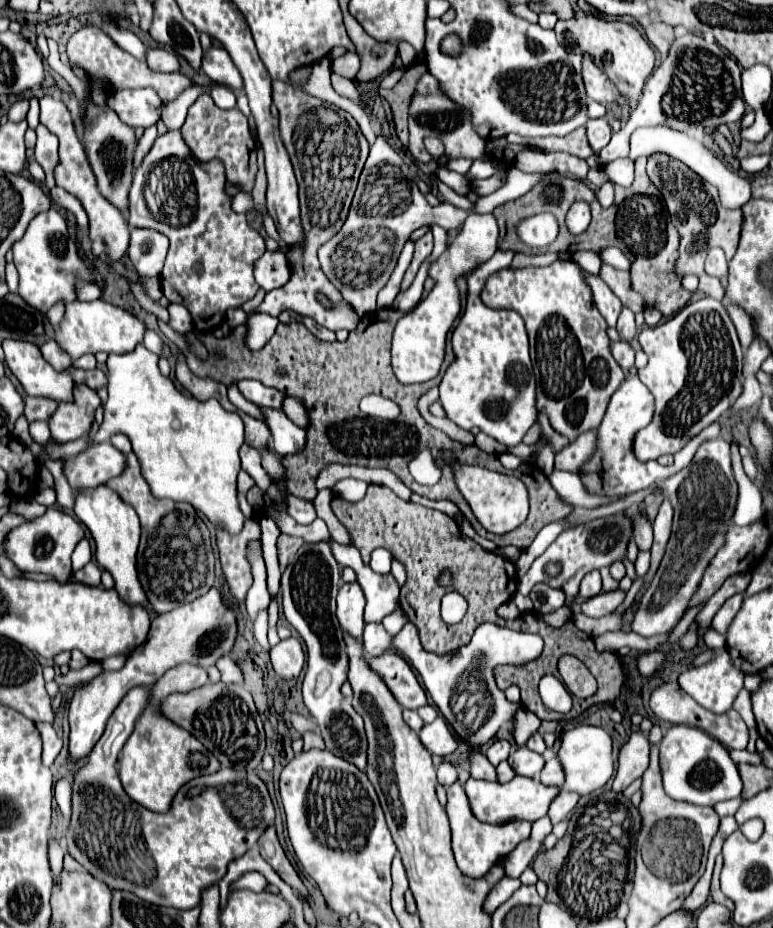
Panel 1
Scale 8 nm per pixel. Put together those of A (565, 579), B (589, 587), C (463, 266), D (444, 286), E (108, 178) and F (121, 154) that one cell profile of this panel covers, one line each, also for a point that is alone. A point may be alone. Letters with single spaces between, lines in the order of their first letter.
A
B
C D
E F

